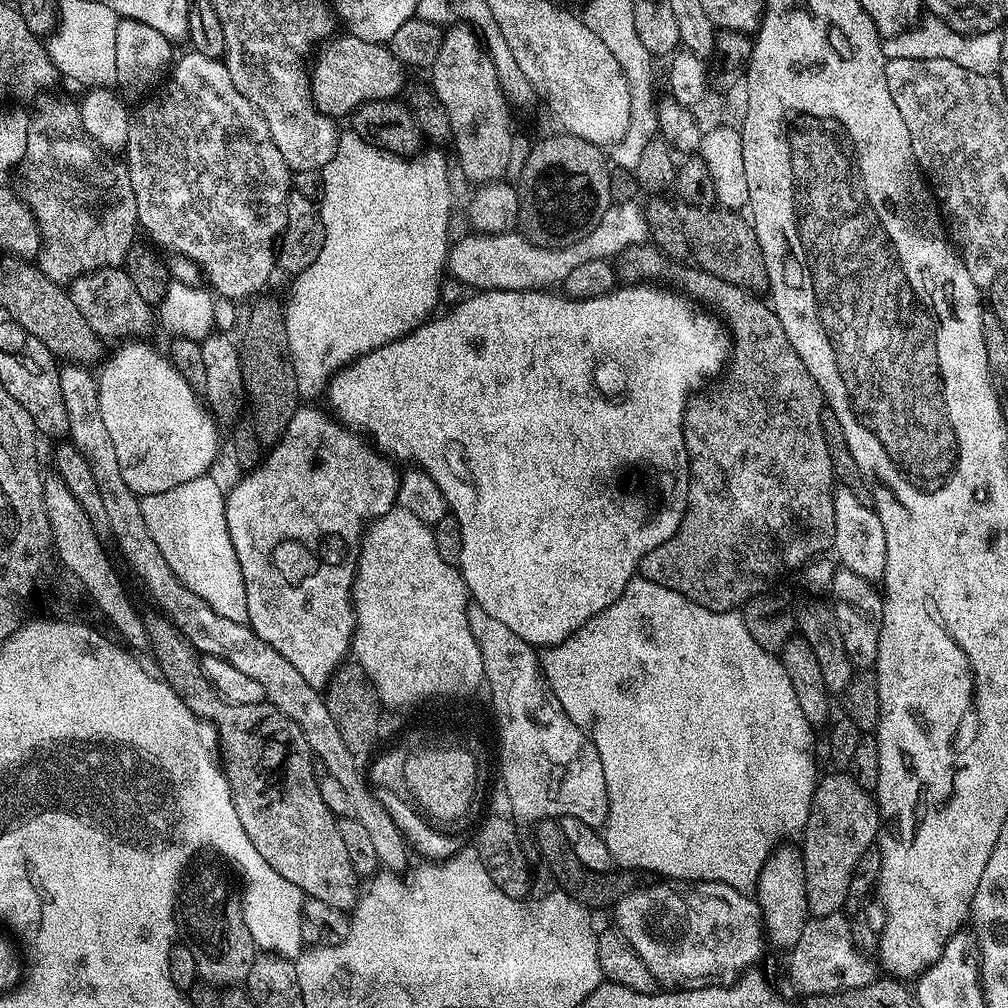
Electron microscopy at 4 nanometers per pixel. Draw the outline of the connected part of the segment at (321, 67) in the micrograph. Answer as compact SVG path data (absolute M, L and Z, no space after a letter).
M336 34L315 53L311 61L312 105L324 116L348 118L358 106L366 102L399 97L406 84L404 75L406 75L404 65L387 43L375 44L357 36Z

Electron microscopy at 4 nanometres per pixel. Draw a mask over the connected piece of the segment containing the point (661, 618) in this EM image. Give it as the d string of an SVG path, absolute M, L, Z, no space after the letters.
M634 578L611 608L590 618L590 622L586 622L577 635L566 638L560 644L545 647L540 656L540 667L544 680L552 687L554 698L562 702L562 710L566 710L570 722L592 737L598 758L602 758L609 813L602 832L604 839L609 842L629 840L636 844L637 858L648 860L651 870L660 875L657 877L689 882L710 879L727 884L739 892L748 892L750 886L759 883L762 870L784 844L783 840L791 836L799 837L803 833L818 779L816 756L812 753L814 728L801 717L798 697L794 695L794 686L790 686L790 678L779 655L767 652L755 641L739 611L706 610L674 590L658 586L658 582Z

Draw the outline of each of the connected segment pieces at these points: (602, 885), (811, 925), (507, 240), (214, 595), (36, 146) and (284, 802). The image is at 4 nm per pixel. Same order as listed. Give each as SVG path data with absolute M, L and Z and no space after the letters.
M540 818L535 821L536 829L532 832L532 840L536 843L536 852L540 860L552 871L553 885L560 889L578 903L583 904L589 910L596 908L615 909L618 901L626 898L638 887L638 881L628 872L613 870L610 872L599 872L598 870L586 870L582 862L570 850L570 842L566 842L566 834L562 834L562 826L559 819Z
M840 912L809 919L798 942L791 945L789 952L792 953L788 956L788 976L804 996L866 986L878 976L875 966L868 961L871 959L856 947L849 917Z
M639 203L611 204L602 214L602 222L582 238L582 242L574 242L565 248L543 248L533 244L527 236L519 231L510 232L481 232L464 236L460 241L453 243L448 249L448 263L446 265L447 275L453 276L460 284L472 288L468 290L479 290L482 292L493 292L494 290L514 290L515 292L531 292L533 290L552 290L563 285L566 278L570 278L570 270L586 262L595 260L612 260L625 252L630 246L642 244L648 240L648 227L644 222L644 214Z
M215 475L199 476L182 486L174 486L162 494L144 494L139 497L142 516L146 520L150 537L158 544L163 558L169 563L180 583L202 598L210 610L236 623L248 623L246 610L246 586L242 578L242 566L234 554L234 542L230 542L230 530L226 530L226 510L224 509L225 489L215 480Z
M52 90L41 91L34 100L36 109L31 109L28 117L28 141L22 161L22 195L36 216L40 233L44 235L44 247L40 249L38 266L46 274L46 278L50 278L55 284L68 286L87 272L99 268L121 267L130 246L137 243L136 232L138 233L140 219L127 163L84 135L80 105L75 99L55 96L54 93Z
M164 622L154 624L149 635L161 679L167 681L192 713L212 722L213 729L222 735L224 750L218 756L232 791L234 810L238 810L238 822L242 822L246 838L254 842L254 850L286 882L294 882L307 899L321 900L326 906L341 910L355 908L358 879L346 854L337 817L322 802L318 768L302 730L270 703L238 706L222 699L206 678L197 649L172 623Z

